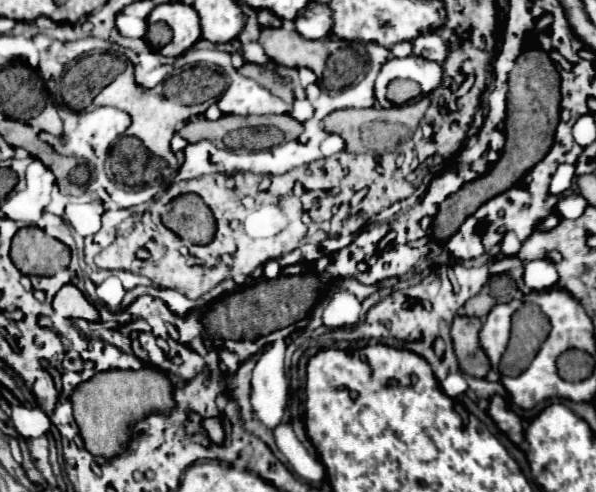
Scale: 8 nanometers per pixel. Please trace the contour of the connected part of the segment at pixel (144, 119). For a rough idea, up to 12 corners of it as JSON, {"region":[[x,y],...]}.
{"region":[[129,64],[93,100],[131,116],[127,136],[149,152],[178,163],[173,134],[209,102],[183,106],[163,96],[163,86],[135,84]]}

